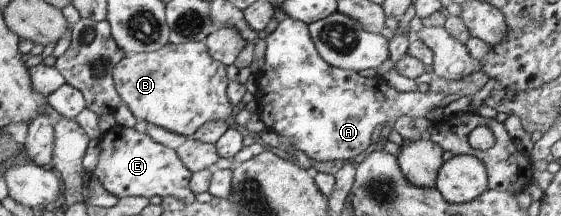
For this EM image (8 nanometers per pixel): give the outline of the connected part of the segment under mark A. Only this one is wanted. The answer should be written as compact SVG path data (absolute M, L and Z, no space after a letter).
M287 17L283 22L281 22L274 32L265 38L265 41L266 51L265 63L261 70L262 78L260 78L259 86L254 92L257 102L257 112L261 120L264 122L267 130L276 132L278 135L284 135L285 137L288 137L291 140L291 145L294 145L294 148L302 150L302 152L305 152L307 156L314 161L348 161L348 158L352 158L352 156L358 156L358 154L362 154L362 152L368 148L368 144L370 144L370 140L372 140L372 134L376 132L376 128L378 128L378 126L388 123L390 119L396 120L401 116L425 117L430 111L438 112L440 110L439 104L446 96L443 92L435 93L430 89L428 89L428 91L425 93L418 90L410 93L401 93L394 90L394 87L390 88L386 80L384 82L380 82L380 80L378 80L376 77L373 77L372 80L370 80L370 78L362 78L360 74L356 74L356 71L347 71L346 69L339 69L335 65L328 64L327 61L325 61L323 57L319 55L319 51L315 47L314 40L312 40L312 36L310 35L309 26L304 21L293 19L292 17Z

